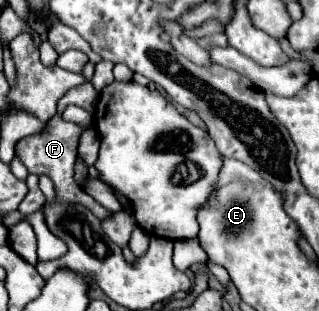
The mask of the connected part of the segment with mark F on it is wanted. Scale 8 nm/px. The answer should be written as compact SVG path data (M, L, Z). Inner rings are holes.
M56 114L54 118L50 118L50 122L46 124L46 128L38 134L32 134L32 136L26 136L22 138L18 144L16 144L16 156L20 158L20 162L28 168L30 176L26 178L26 184L28 184L28 194L26 198L20 202L20 212L24 214L30 214L30 212L36 212L44 206L44 194L40 192L38 188L38 176L36 174L46 174L52 182L54 182L54 188L56 188L56 200L58 202L68 202L68 204L84 204L98 220L106 220L112 216L110 210L106 210L102 204L98 204L90 194L86 194L82 188L76 186L74 182L74 160L76 160L76 148L78 148L78 140L82 136L86 128L80 126L80 124L74 124L74 122L66 122L62 120L60 114Z

